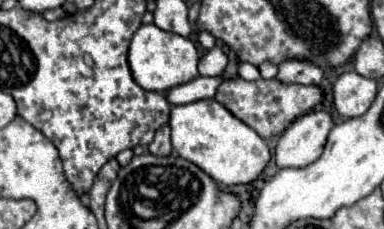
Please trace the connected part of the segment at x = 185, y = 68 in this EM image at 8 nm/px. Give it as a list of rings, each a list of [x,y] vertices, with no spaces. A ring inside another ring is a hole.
[[[142,24],[130,42],[128,64],[136,84],[148,92],[168,92],[198,76],[198,50],[192,40],[160,30],[156,24]]]

